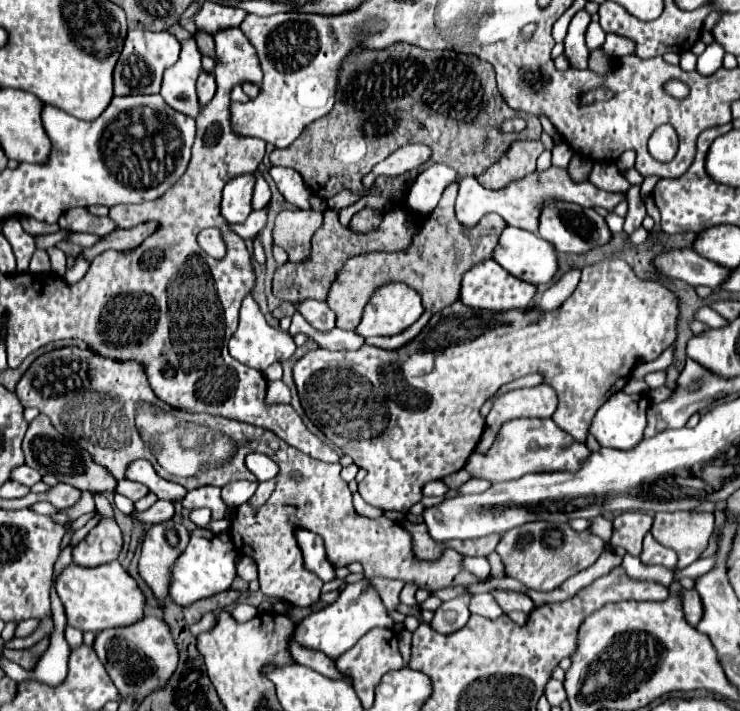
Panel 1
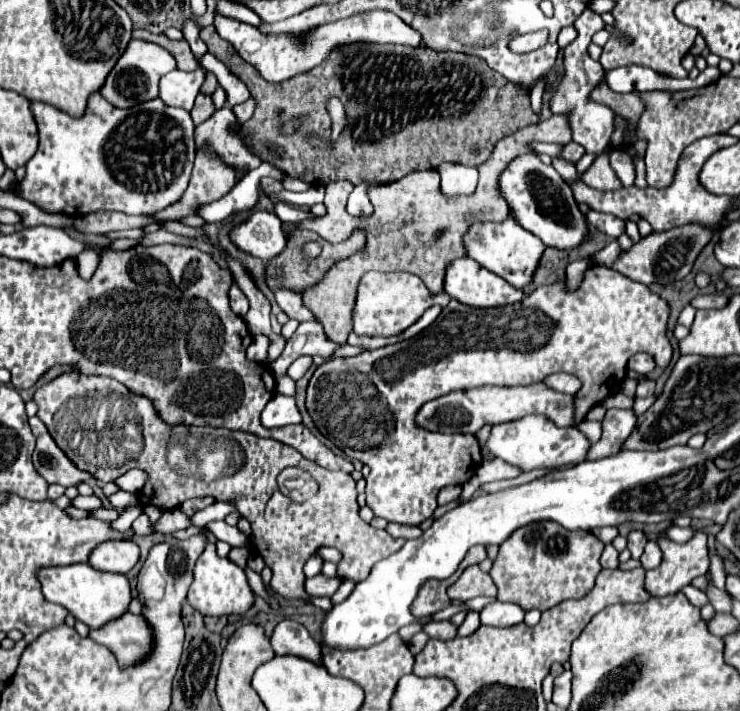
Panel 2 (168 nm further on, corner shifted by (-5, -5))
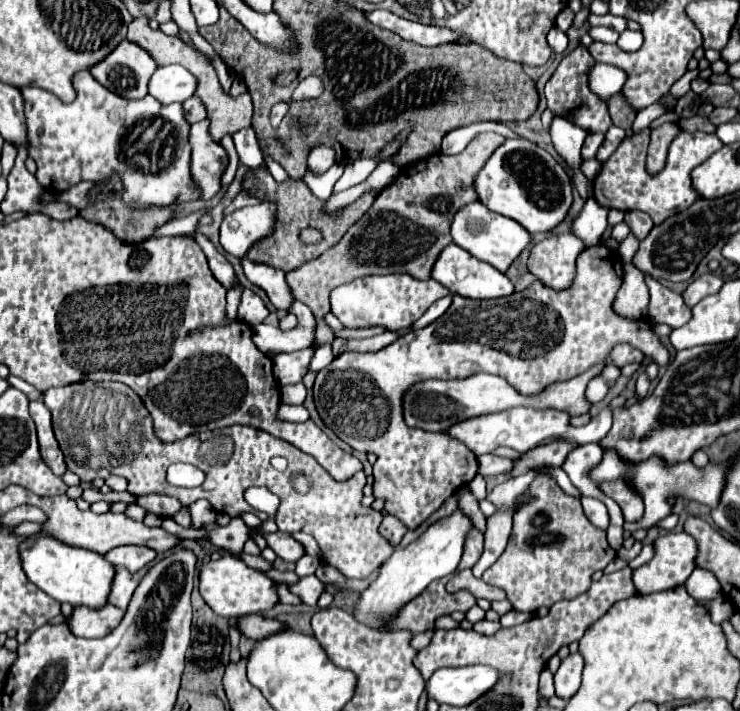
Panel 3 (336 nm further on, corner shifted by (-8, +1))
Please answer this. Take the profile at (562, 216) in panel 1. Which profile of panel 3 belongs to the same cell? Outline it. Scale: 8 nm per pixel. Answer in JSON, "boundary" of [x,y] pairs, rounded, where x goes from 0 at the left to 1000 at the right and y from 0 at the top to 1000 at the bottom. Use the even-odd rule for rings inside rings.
{"boundary":[[[682,197],[642,250],[642,264],[661,295],[693,307],[718,329],[753,321],[766,307],[774,284],[772,250],[764,236],[739,211],[715,197]]]}

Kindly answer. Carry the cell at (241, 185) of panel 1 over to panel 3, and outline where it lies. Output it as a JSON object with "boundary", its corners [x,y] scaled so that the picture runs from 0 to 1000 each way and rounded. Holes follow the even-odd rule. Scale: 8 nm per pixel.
{"boundary":[[[120,101],[101,107],[101,127],[101,143],[85,146],[64,127],[28,124],[39,183],[39,219],[50,228],[47,250],[61,267],[93,267],[115,253],[136,259],[153,248],[161,248],[169,287],[220,293],[231,287],[255,287],[272,278],[272,267],[258,250],[258,177],[247,160],[247,146],[236,143],[223,149],[201,132],[191,141],[169,141],[136,121]]]}

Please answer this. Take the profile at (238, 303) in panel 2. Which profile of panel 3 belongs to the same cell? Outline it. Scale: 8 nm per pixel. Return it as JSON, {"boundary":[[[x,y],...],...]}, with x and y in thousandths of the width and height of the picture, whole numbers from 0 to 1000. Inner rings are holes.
{"boundary":[[[320,399],[312,408],[307,408],[307,444],[309,450],[320,447],[320,430],[326,425],[326,414],[328,414],[328,402]]]}

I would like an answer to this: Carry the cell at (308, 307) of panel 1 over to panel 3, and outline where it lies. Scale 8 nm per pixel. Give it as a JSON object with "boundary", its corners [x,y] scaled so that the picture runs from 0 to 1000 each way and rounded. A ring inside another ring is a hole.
{"boundary":[[[328,363],[328,380],[331,388],[347,399],[350,405],[355,405],[366,422],[366,428],[372,433],[382,433],[391,436],[396,428],[396,411],[391,405],[391,399],[385,397],[385,385],[380,380],[372,380],[366,374],[355,374],[355,371],[345,371],[336,363]]]}

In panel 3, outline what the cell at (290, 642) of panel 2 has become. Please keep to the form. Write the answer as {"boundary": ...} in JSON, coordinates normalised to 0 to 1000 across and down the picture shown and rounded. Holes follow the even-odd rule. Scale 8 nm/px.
{"boundary":[[[331,866],[323,872],[323,883],[334,897],[342,900],[353,900],[353,897],[364,897],[366,892],[374,892],[380,886],[388,886],[391,880],[374,869],[355,869],[355,866]]]}

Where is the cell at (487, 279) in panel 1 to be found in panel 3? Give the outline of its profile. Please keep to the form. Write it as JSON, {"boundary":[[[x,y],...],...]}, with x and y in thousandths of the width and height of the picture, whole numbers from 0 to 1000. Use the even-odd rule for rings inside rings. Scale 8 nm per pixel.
{"boundary":[[[618,343],[604,346],[593,357],[593,363],[591,363],[588,374],[585,374],[582,391],[596,397],[599,402],[604,402],[612,414],[620,414],[620,416],[628,416],[628,419],[639,419],[639,422],[661,422],[661,419],[688,416],[688,414],[696,411],[696,402],[691,399],[691,394],[682,385],[669,380],[664,371],[639,363],[631,352],[620,349]]]}

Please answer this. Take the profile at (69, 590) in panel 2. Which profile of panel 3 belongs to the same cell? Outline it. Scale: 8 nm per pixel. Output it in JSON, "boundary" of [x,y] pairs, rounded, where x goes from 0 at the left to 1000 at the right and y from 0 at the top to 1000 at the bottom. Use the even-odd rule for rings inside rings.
{"boundary":[[[42,754],[31,765],[28,785],[36,813],[69,841],[80,847],[93,847],[96,852],[118,852],[123,858],[145,852],[155,799],[136,779],[112,771],[96,771],[64,754]]]}

